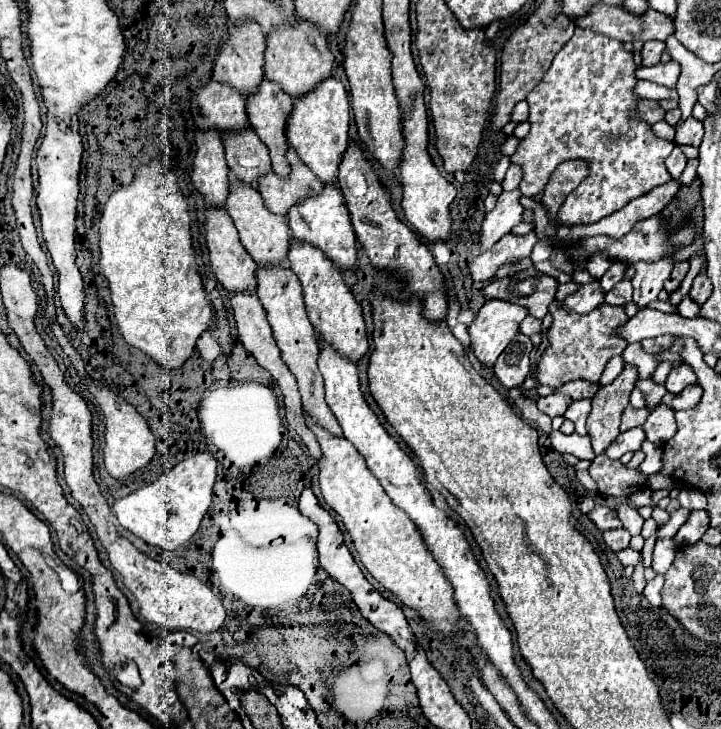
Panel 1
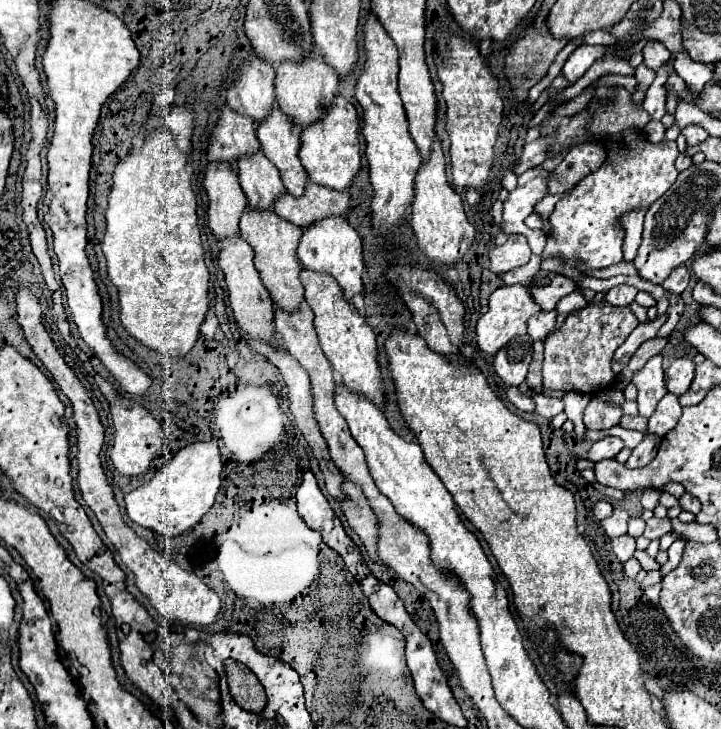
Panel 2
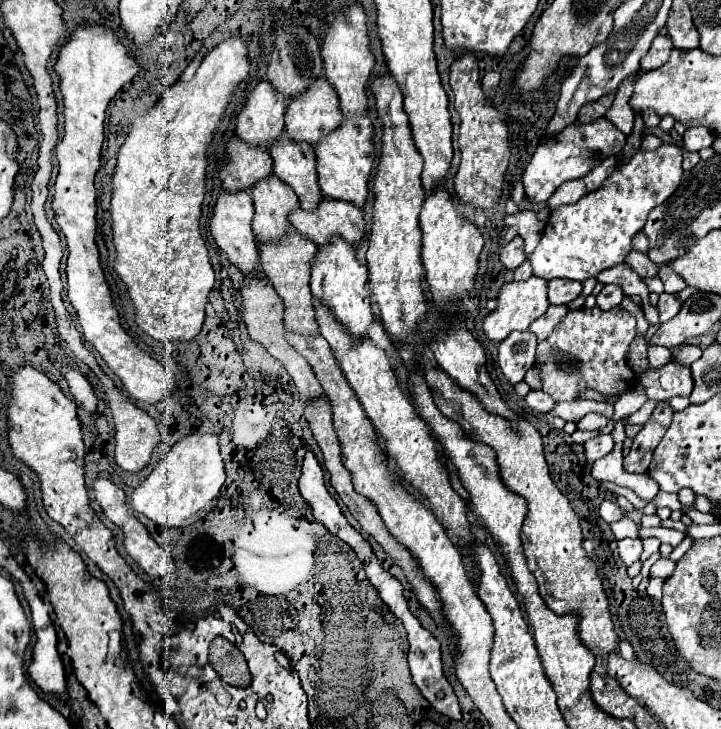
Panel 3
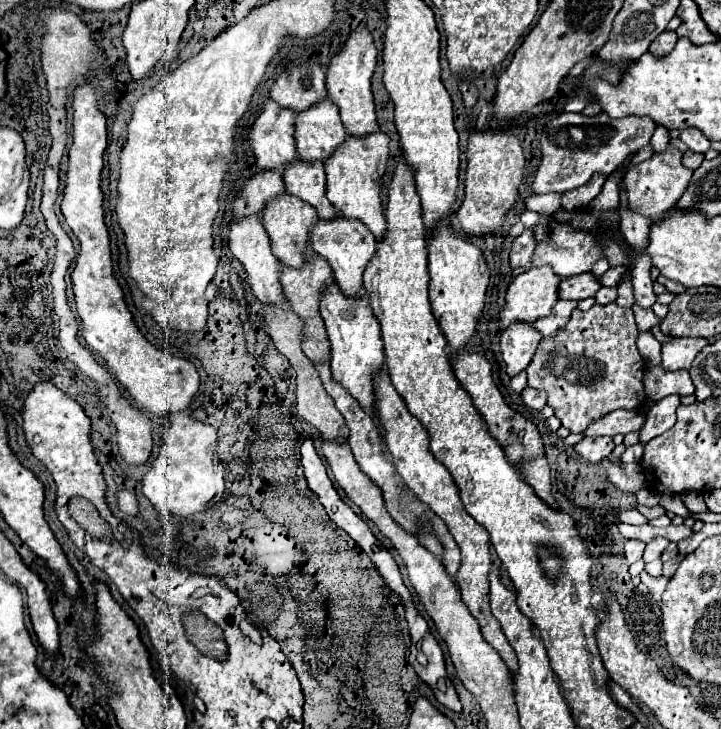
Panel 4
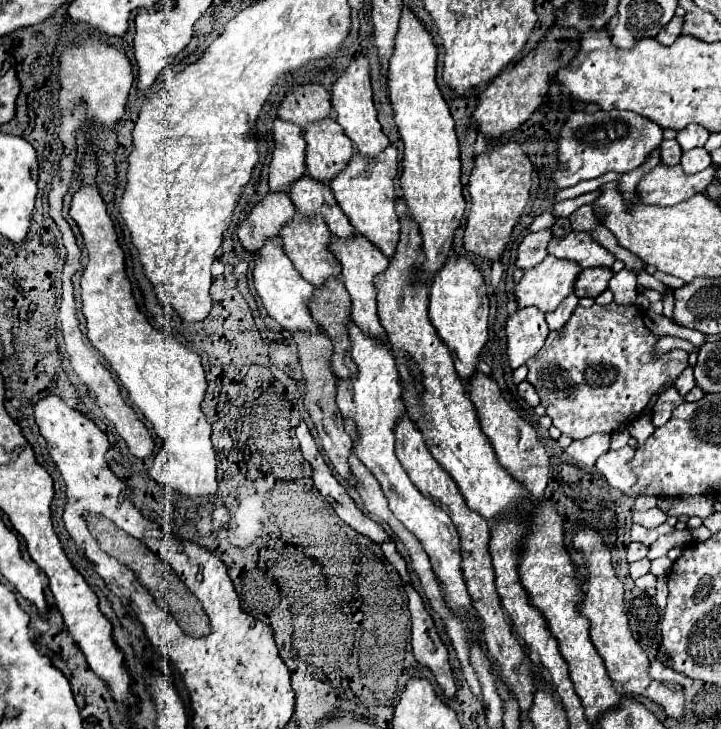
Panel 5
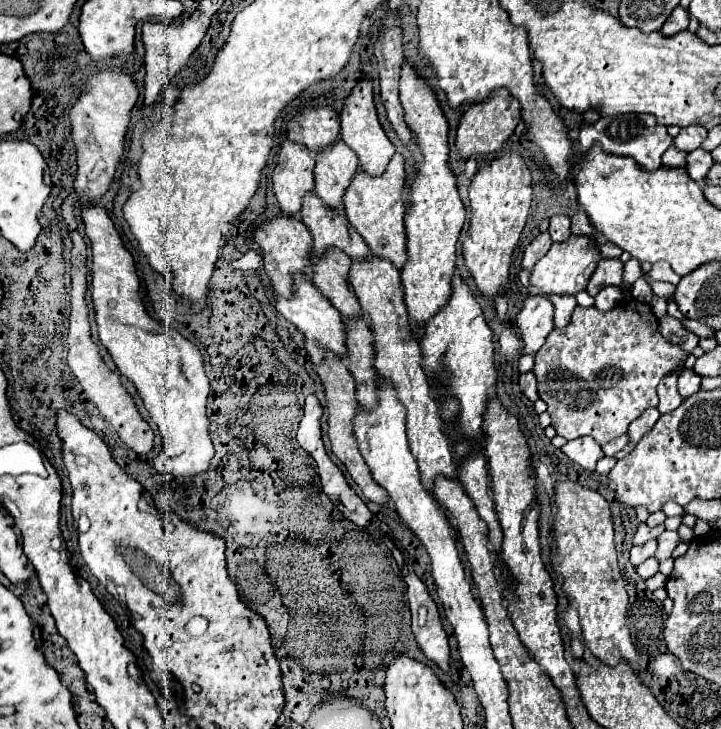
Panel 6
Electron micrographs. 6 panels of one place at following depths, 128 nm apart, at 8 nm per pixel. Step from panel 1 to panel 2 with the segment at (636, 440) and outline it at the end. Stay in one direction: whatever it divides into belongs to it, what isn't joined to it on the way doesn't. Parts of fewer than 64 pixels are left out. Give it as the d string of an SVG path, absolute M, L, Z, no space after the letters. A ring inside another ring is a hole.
M606 436L602 440L596 440L588 452L588 458L598 462L598 460L604 460L604 458L614 458L620 450L624 448L622 440L616 438L616 436Z

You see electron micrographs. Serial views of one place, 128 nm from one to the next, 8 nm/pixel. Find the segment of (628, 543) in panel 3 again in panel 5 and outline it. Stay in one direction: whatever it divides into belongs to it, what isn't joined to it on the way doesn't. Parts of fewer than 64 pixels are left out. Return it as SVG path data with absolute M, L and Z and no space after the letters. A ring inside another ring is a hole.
M632 542L630 546L628 546L628 562L632 564L632 562L636 562L636 560L640 560L640 558L644 558L648 554L648 546L644 546L644 544L640 544L640 542Z

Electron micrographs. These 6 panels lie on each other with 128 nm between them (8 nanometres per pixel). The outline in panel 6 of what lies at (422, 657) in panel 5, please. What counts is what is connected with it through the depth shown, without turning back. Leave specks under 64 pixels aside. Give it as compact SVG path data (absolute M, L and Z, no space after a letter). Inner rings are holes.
M412 568L402 570L402 578L408 586L406 596L412 612L412 632L416 636L416 642L432 662L436 662L444 672L448 672L450 646L448 646L448 636L440 624L436 602L432 600L428 588L414 574Z

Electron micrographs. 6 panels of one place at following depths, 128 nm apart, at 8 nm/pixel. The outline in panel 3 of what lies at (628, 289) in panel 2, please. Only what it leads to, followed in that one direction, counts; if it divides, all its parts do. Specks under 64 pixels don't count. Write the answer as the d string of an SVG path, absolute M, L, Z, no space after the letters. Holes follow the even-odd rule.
M610 284L610 286L604 286L602 292L596 298L598 298L598 308L600 310L610 310L610 308L614 308L614 306L618 306L622 302L624 292L622 292L620 286Z

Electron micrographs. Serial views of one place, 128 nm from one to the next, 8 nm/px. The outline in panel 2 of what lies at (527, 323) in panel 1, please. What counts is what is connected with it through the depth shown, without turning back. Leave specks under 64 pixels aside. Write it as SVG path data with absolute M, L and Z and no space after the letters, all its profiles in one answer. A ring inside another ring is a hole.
M556 310L538 312L528 320L528 336L532 340L544 340L556 328Z

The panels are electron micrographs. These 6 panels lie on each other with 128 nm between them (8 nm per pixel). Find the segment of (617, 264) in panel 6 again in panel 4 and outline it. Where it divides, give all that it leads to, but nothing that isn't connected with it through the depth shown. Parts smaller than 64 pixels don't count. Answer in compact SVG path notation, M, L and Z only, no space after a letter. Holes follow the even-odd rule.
M584 272L580 276L570 276L560 282L560 298L566 300L584 300L592 298L600 288L600 280L592 272Z

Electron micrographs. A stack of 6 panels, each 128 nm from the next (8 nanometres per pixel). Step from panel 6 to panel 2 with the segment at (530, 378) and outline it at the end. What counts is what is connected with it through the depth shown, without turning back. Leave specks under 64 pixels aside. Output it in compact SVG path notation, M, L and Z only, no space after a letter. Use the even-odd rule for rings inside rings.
M532 394L532 400L536 404L536 414L544 416L544 418L554 418L556 414L560 414L564 410L562 400L552 398L552 396L544 396L544 394Z

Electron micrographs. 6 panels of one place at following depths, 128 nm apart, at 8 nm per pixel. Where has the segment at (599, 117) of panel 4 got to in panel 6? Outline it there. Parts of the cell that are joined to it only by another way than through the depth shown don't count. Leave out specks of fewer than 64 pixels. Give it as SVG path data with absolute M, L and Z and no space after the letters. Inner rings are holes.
M652 114L604 116L594 124L582 124L578 138L580 138L580 150L582 152L586 152L592 146L592 142L600 142L604 152L618 154L618 156L630 156L646 170L658 170L662 166L662 154L670 146L674 146L674 140L666 132L666 126L660 126Z

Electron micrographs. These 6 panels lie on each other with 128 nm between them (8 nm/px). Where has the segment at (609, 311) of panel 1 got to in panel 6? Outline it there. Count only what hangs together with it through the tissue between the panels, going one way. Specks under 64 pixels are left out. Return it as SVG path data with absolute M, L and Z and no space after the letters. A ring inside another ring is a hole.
M626 298L614 308L614 312L598 312L594 306L576 306L572 322L562 330L554 328L544 346L536 352L534 372L538 378L538 394L548 404L548 414L552 416L552 426L558 436L564 436L566 440L592 436L600 446L604 446L606 442L624 436L632 420L636 420L646 408L658 404L656 386L660 378L666 376L666 372L674 372L686 356L686 352L662 338L658 320L646 302Z

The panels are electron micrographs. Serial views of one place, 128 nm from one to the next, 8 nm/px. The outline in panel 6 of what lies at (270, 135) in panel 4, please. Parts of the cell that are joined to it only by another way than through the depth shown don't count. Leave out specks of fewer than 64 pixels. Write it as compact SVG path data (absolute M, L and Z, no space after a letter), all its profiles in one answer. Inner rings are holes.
M286 140L272 172L274 194L288 216L300 218L302 198L314 190L314 156L304 146Z

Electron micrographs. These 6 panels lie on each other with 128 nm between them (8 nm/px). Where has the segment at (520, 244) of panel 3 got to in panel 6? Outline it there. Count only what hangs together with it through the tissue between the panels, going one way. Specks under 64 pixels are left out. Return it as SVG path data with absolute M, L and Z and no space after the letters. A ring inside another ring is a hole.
M540 234L538 238L534 238L526 250L524 250L524 260L522 260L522 268L524 270L532 270L536 266L536 262L546 256L546 252L550 250L552 246L552 240L550 240L550 234Z

